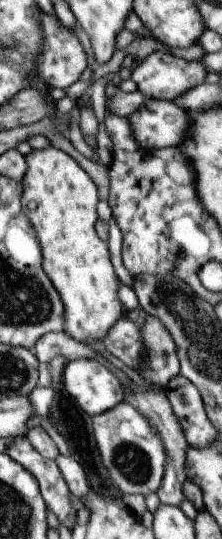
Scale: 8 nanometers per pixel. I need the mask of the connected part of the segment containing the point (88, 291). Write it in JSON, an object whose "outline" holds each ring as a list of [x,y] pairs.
{"outline":[[[52,145],[42,149],[32,148],[23,158],[26,169],[20,181],[22,213],[34,228],[41,249],[41,268],[60,296],[63,305],[63,332],[80,343],[101,340],[110,325],[122,317],[124,307],[116,295],[119,279],[114,273],[107,245],[98,239],[95,232],[96,206],[99,202],[96,186],[67,152]]]}

